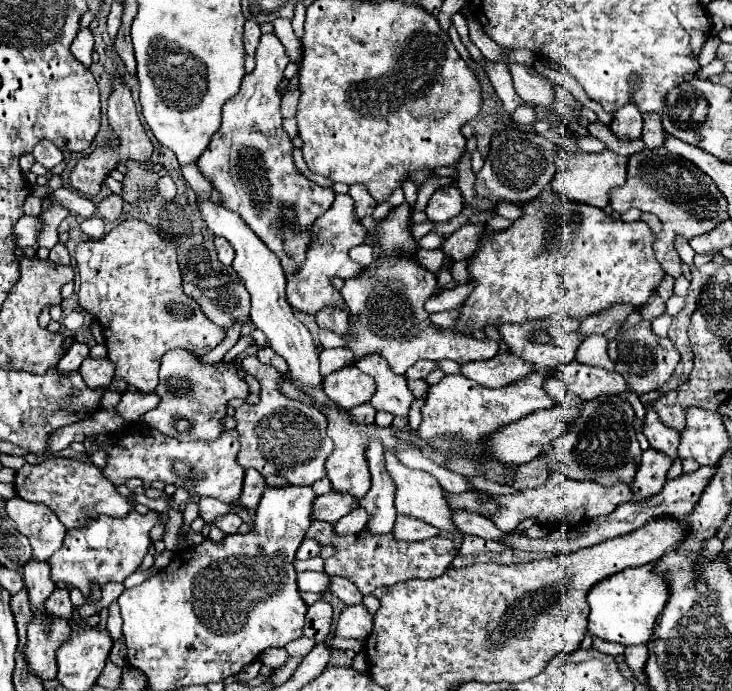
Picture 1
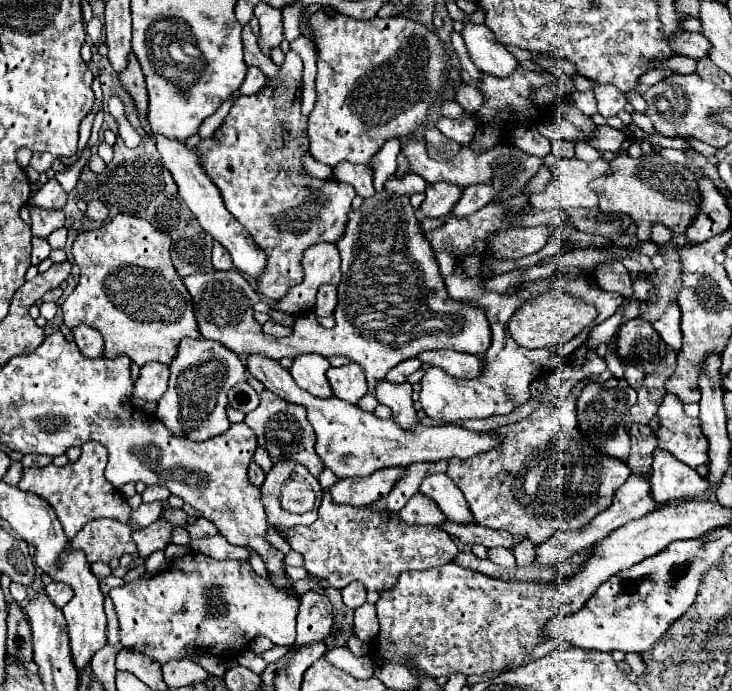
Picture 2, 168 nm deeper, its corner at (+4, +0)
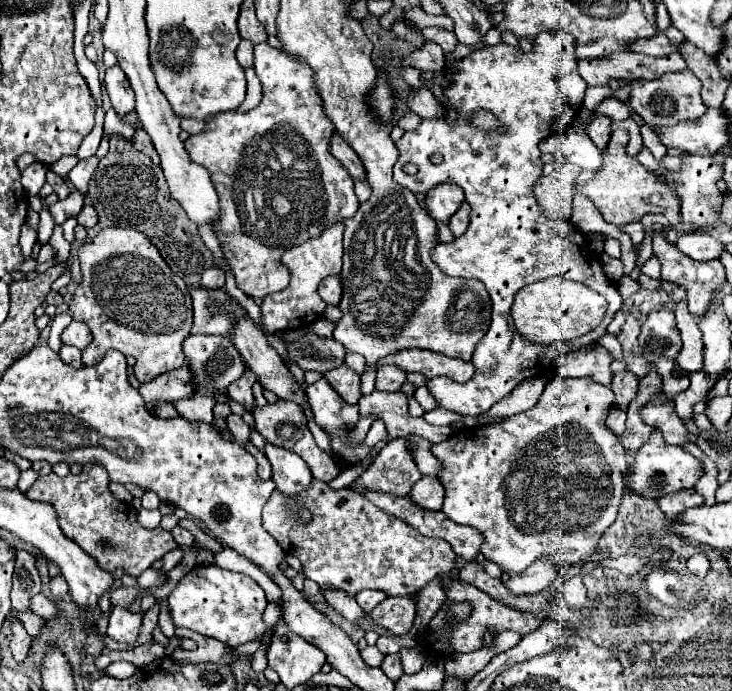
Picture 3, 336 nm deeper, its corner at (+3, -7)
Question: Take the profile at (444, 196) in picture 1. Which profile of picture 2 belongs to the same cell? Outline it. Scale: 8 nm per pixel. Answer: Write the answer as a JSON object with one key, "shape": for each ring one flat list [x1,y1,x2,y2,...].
{"shape":[[432,183,426,187,426,199,420,209,426,217,446,217,452,213,460,195,462,187,456,187,454,183]]}

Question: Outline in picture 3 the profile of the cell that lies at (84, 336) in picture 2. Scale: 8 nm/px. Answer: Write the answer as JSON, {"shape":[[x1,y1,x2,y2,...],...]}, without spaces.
{"shape":[[73,320,65,330,63,330,63,334,61,334,61,340,63,340,63,344,69,344,69,346,75,346,75,348,79,348,79,350,83,350,85,346,89,346,91,344,91,332,89,332,89,328,83,324,83,322,77,322,77,320]]}

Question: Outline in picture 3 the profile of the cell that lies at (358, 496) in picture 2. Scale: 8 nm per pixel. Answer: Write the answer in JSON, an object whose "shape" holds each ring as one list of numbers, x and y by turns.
{"shape":[[405,438,391,440,375,458,373,466,355,480,355,488,387,492,393,496,407,496,411,486,421,480,421,470,413,464,413,456,409,456,409,448,405,448]]}

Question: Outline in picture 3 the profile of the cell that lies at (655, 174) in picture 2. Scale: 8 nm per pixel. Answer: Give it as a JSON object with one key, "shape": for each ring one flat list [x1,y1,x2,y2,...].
{"shape":[[617,128,611,134,611,142,603,152,603,166,595,172,595,176,589,182,577,184,577,190,587,196,605,222,623,226,629,222,639,222,645,214,663,214,671,224,679,224,679,198,669,192,669,188,657,180,645,166,641,166,635,158,627,154,627,142,629,134,625,128]]}

